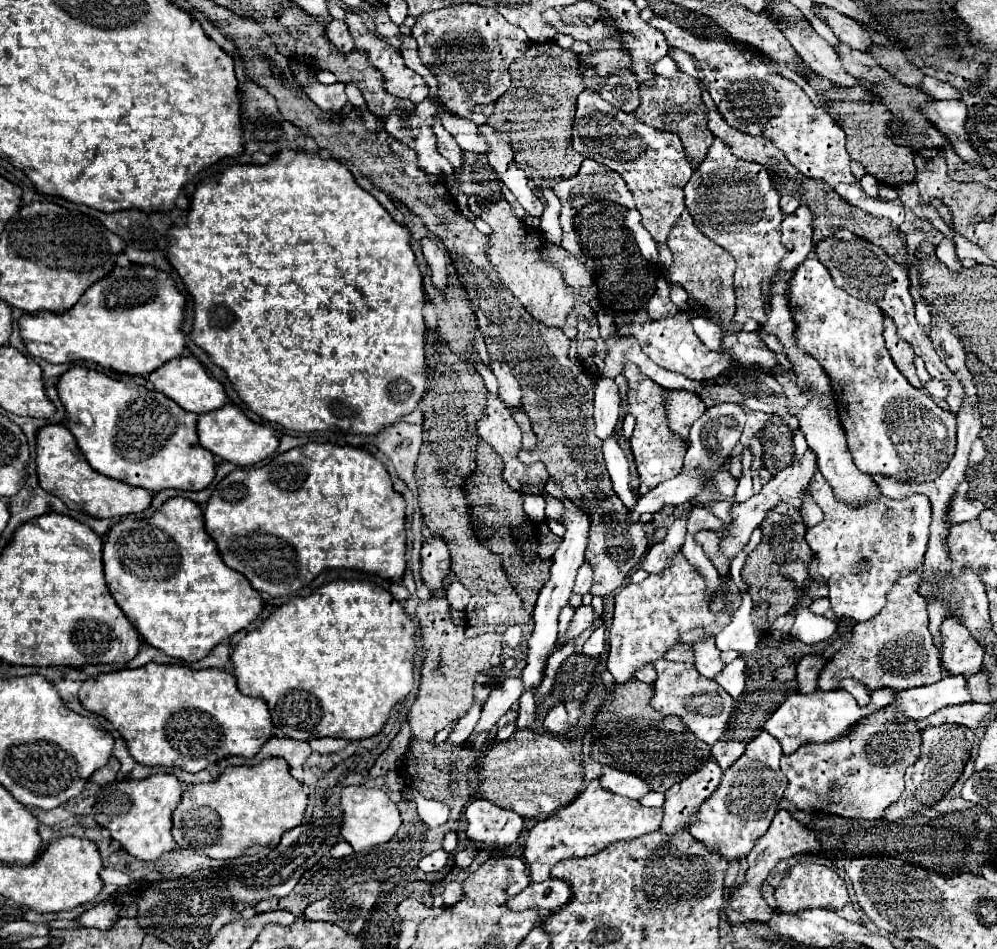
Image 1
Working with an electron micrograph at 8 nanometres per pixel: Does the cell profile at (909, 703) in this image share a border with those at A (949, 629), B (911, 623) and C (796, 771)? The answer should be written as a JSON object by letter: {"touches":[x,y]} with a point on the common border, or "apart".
{"A":{"touches":[956,675]},"B":{"touches":[922,686]},"C":{"touches":[901,713]}}

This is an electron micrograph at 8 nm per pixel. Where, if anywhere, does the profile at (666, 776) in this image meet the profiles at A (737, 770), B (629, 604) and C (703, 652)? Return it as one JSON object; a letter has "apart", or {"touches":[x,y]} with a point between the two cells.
{"A":"apart","B":{"touches":[622,683]},"C":"apart"}

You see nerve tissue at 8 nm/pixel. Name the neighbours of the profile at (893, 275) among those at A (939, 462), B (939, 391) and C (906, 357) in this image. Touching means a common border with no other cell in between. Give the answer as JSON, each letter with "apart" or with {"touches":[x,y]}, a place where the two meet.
{"A":{"touches":[844,289]},"B":{"touches":[944,384]},"C":{"touches":[900,335]}}

